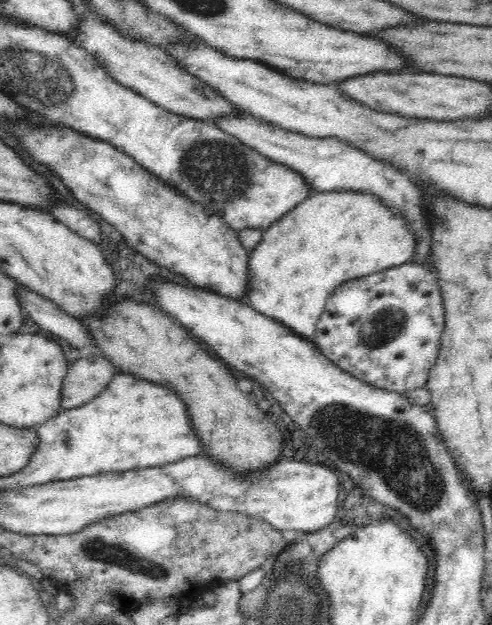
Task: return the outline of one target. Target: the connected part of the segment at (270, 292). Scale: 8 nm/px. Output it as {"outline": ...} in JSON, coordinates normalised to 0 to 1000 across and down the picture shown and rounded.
{"outline":[[[634,306],[598,336],[551,357],[518,397],[502,406],[504,461],[488,478],[514,496],[543,506],[596,533],[630,546],[640,541],[642,518],[661,496],[663,480],[689,458],[760,435],[831,421],[848,384],[811,342],[785,333],[776,323],[746,309],[722,306]]]}

